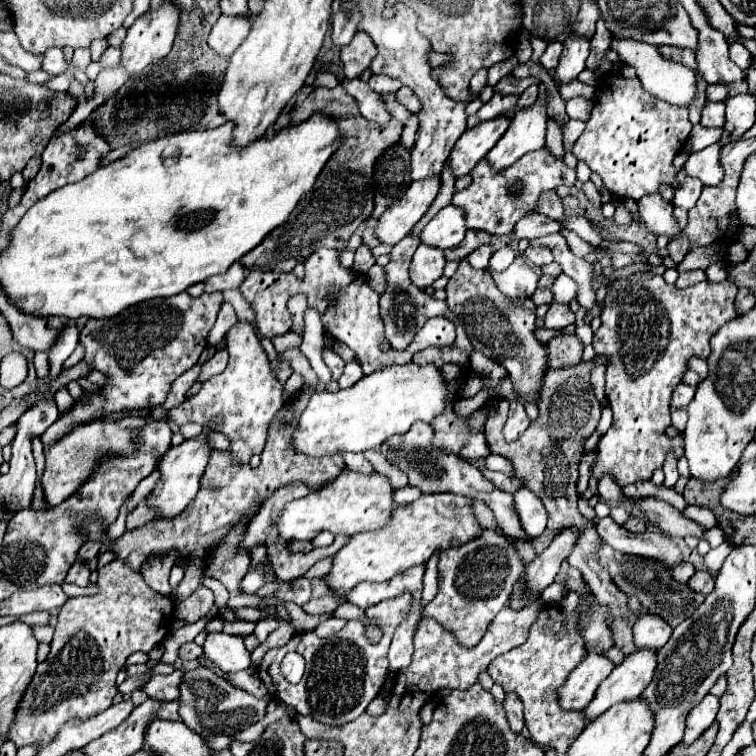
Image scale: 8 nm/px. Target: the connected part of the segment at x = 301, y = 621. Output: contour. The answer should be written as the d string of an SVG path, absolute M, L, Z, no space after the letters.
M275 598L268 599L268 602L273 604L282 604L285 608L288 608L288 612L292 614L292 620L294 620L294 628L296 628L296 632L312 632L312 630L316 630L316 626L320 624L320 622L324 622L324 620L328 620L332 614L324 614L324 616L310 616L310 614L306 614L298 604L293 602L285 603Z

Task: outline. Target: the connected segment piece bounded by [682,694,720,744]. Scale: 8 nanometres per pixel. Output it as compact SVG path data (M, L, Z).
M708 694L686 718L686 732L684 732L684 744L692 744L706 728L710 728L710 724L716 718L718 712L718 700L716 696Z

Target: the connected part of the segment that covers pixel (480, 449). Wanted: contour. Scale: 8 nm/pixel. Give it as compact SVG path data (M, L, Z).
M474 434L470 436L470 440L466 440L466 444L460 448L458 456L462 456L464 460L476 460L476 458L484 458L488 452L490 454L490 448L486 444L486 438L482 434Z

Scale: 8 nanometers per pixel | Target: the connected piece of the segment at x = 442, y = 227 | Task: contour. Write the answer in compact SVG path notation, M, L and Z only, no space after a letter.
M446 206L442 208L420 232L422 244L446 250L454 248L456 244L462 242L466 234L466 224L464 224L464 212L456 206Z

